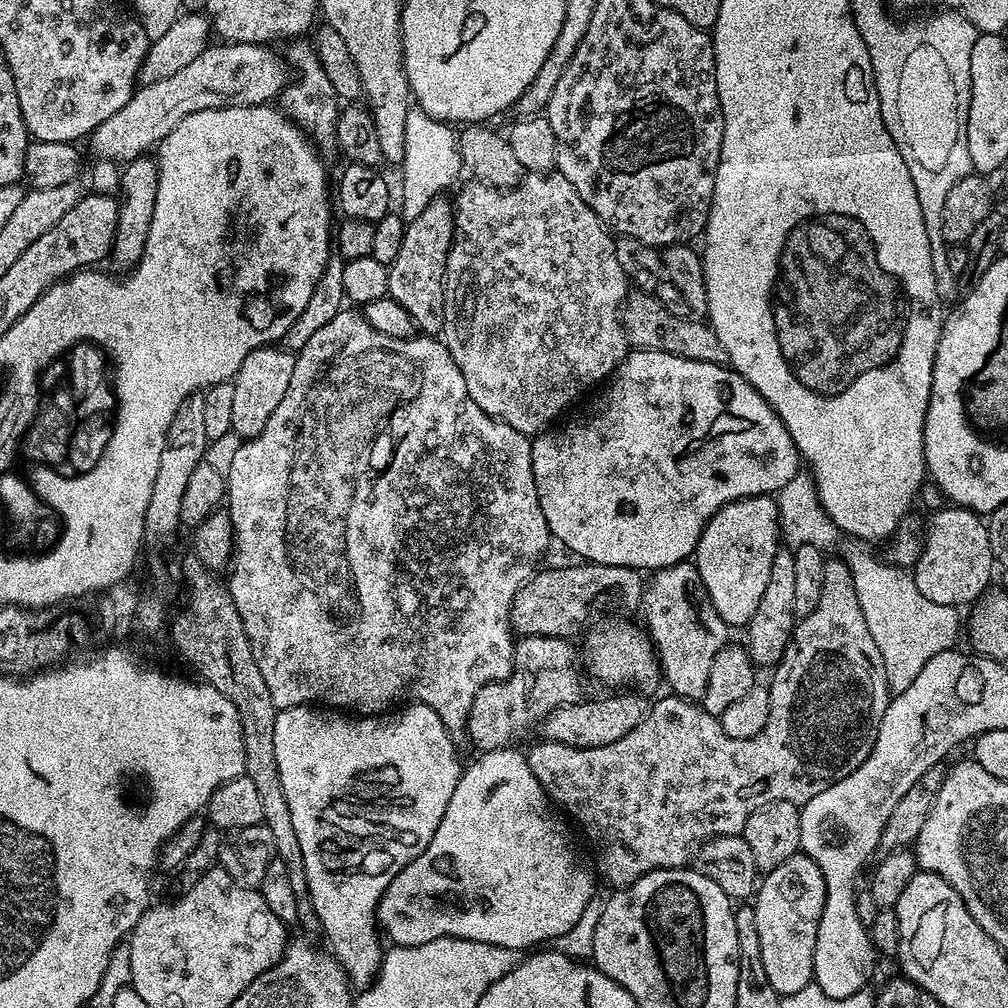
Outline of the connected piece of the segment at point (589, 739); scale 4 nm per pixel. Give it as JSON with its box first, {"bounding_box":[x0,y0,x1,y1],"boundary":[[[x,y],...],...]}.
{"bounding_box":[538,690,650,748],"boundary":[[[622,690],[608,695],[612,696],[604,696],[601,700],[584,698],[578,704],[563,704],[538,725],[538,732],[541,732],[544,740],[579,748],[610,746],[610,742],[618,742],[618,738],[630,734],[630,730],[634,730],[634,726],[646,718],[650,700],[636,690]]]}

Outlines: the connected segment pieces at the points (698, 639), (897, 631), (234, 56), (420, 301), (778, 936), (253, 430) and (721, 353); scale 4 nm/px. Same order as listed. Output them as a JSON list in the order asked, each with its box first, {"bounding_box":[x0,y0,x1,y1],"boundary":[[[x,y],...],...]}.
[{"bounding_box":[642,560,729,702],"boundary":[[[688,560],[676,563],[672,567],[657,569],[651,576],[653,576],[652,580],[650,578],[647,581],[644,589],[642,613],[644,612],[644,620],[648,623],[646,632],[656,650],[661,677],[675,695],[693,702],[699,701],[705,694],[706,682],[709,680],[710,666],[713,665],[714,656],[728,642],[728,637],[726,637],[729,632],[728,625],[710,602],[709,594],[695,563]]]},{"bounding_box":[775,470,962,693],"boundary":[[[801,470],[782,486],[780,492],[775,493],[776,513],[780,519],[780,536],[787,547],[795,550],[798,546],[809,544],[818,546],[822,550],[836,548],[835,555],[850,566],[850,574],[854,578],[854,590],[858,590],[858,603],[862,605],[862,614],[866,614],[866,626],[870,626],[870,638],[874,638],[874,646],[878,646],[878,654],[882,654],[882,662],[886,668],[886,678],[889,689],[893,693],[906,690],[914,678],[918,678],[918,673],[934,654],[955,649],[956,635],[962,632],[962,616],[959,611],[950,606],[942,606],[938,602],[930,602],[918,590],[916,583],[912,581],[912,572],[903,568],[895,568],[893,564],[885,564],[883,559],[868,556],[869,545],[853,537],[844,535],[834,521],[826,514],[822,502],[816,493],[816,479],[811,471]]]},{"bounding_box":[90,42,290,162],"boundary":[[[216,42],[205,48],[194,62],[190,62],[178,74],[170,74],[170,78],[155,80],[153,84],[137,87],[132,93],[130,102],[118,110],[118,114],[110,114],[102,126],[92,131],[90,143],[97,152],[100,160],[113,162],[127,162],[145,155],[149,150],[155,149],[182,122],[182,118],[190,118],[190,114],[198,114],[198,110],[211,108],[249,108],[255,104],[268,104],[275,101],[284,91],[285,84],[290,80],[290,68],[283,59],[280,60],[271,52],[271,47],[263,44],[229,44]]]},{"bounding_box":[388,199,454,337],"boundary":[[[444,199],[430,202],[418,218],[407,221],[398,258],[388,265],[388,295],[406,310],[417,333],[431,337],[444,330],[444,271],[454,227],[453,201]]]},{"bounding_box":[754,850,826,996],"boundary":[[[803,850],[795,852],[782,866],[767,873],[759,881],[754,893],[754,907],[756,909],[756,925],[758,938],[762,945],[762,963],[766,969],[766,978],[770,978],[770,986],[774,986],[776,993],[781,996],[798,994],[806,985],[813,983],[812,955],[818,922],[822,918],[822,910],[826,902],[826,882],[822,878],[822,870]]]},{"bounding_box":[230,346,296,440],"boundary":[[[283,346],[255,348],[250,350],[250,354],[246,354],[242,366],[238,366],[236,375],[230,381],[234,386],[230,422],[235,435],[240,435],[244,440],[253,440],[258,434],[262,434],[266,422],[270,422],[270,414],[274,414],[274,406],[282,402],[290,386],[295,365],[296,353],[289,352]]]},{"bounding_box":[622,290,728,364],"boundary":[[[639,290],[629,291],[622,309],[622,323],[633,349],[665,352],[698,362],[728,364],[726,350],[722,342],[718,342],[718,334],[714,334],[711,324],[700,318],[674,318],[674,314],[670,314],[655,295]]]}]

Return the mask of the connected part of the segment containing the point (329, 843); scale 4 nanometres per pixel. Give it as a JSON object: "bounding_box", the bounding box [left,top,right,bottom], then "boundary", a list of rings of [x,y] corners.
{"bounding_box":[274,703,462,990],"boundary":[[[409,703],[399,710],[375,716],[345,714],[340,710],[325,710],[320,706],[306,704],[299,704],[293,708],[281,708],[278,711],[277,722],[274,725],[274,751],[278,758],[278,774],[282,778],[282,790],[286,794],[286,806],[290,806],[290,818],[294,818],[294,831],[298,834],[298,843],[302,846],[308,897],[312,899],[312,905],[320,919],[323,935],[328,935],[327,947],[344,967],[349,985],[357,989],[363,990],[369,987],[380,972],[382,936],[378,931],[376,905],[379,904],[386,886],[394,882],[396,875],[411,860],[418,858],[418,854],[422,854],[426,846],[430,846],[430,838],[434,838],[434,830],[438,830],[438,822],[442,822],[442,814],[446,814],[446,806],[450,806],[450,797],[454,794],[454,786],[458,786],[462,771],[462,763],[460,764],[459,758],[456,757],[455,747],[457,748],[457,745],[452,735],[448,733],[446,726],[442,726],[442,718],[438,718],[438,714],[434,714],[434,710],[430,710],[430,706],[425,704]]]}

